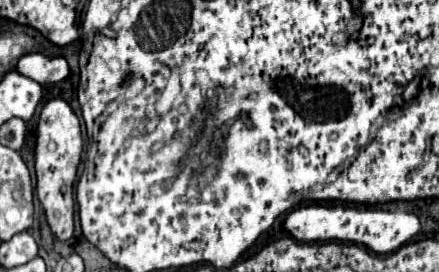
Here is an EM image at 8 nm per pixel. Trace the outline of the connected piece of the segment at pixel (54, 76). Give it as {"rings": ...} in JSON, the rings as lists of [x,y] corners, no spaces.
{"rings":[[[34,52],[34,54],[26,54],[18,62],[18,72],[40,84],[48,84],[48,82],[64,80],[69,75],[69,66],[62,56],[50,58],[46,54]]]}

